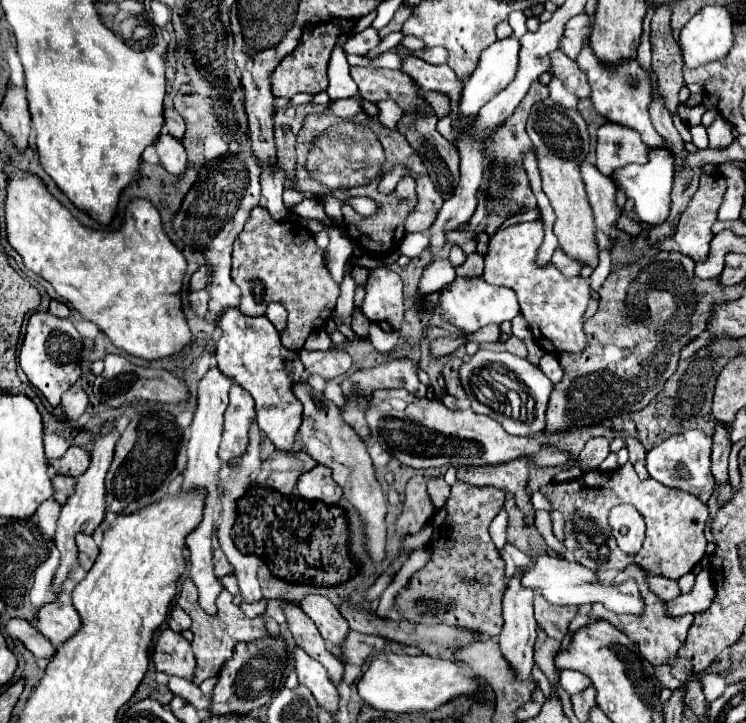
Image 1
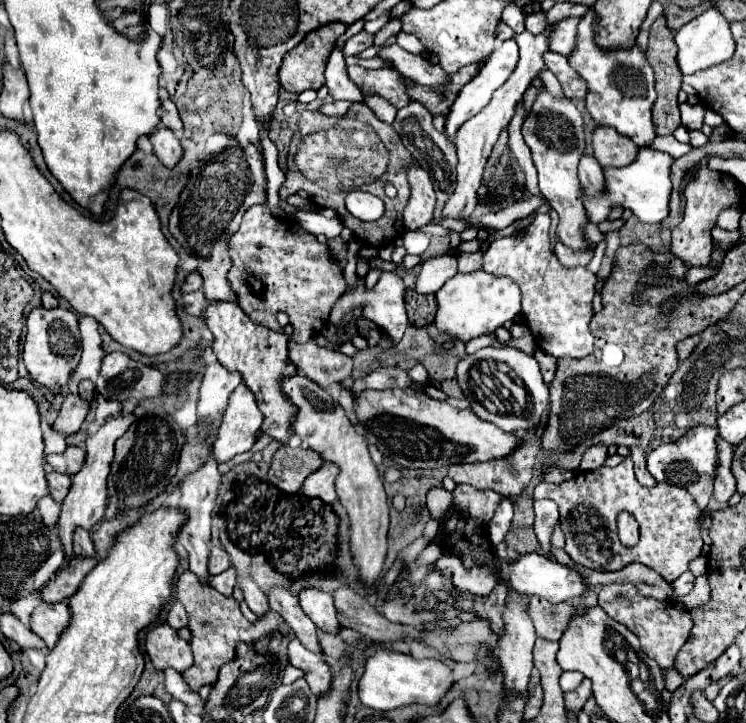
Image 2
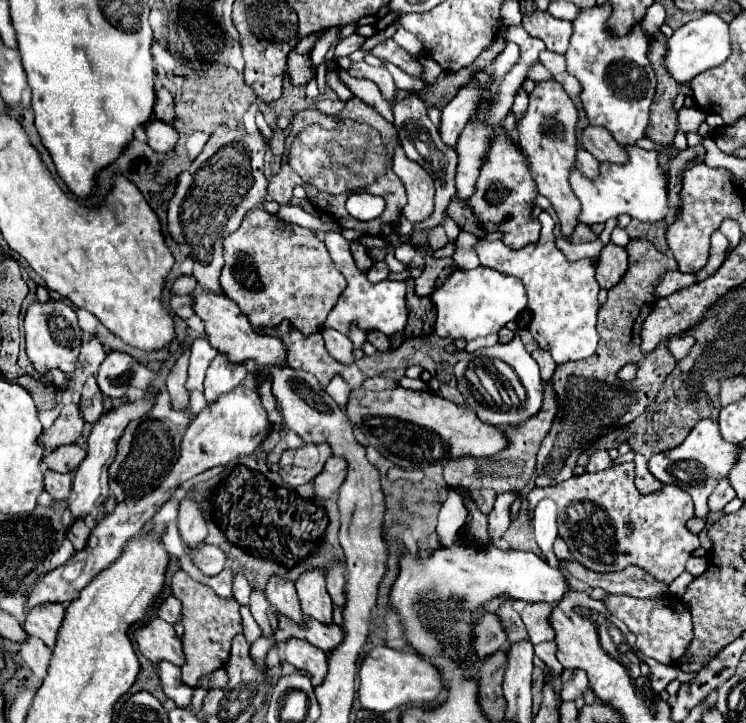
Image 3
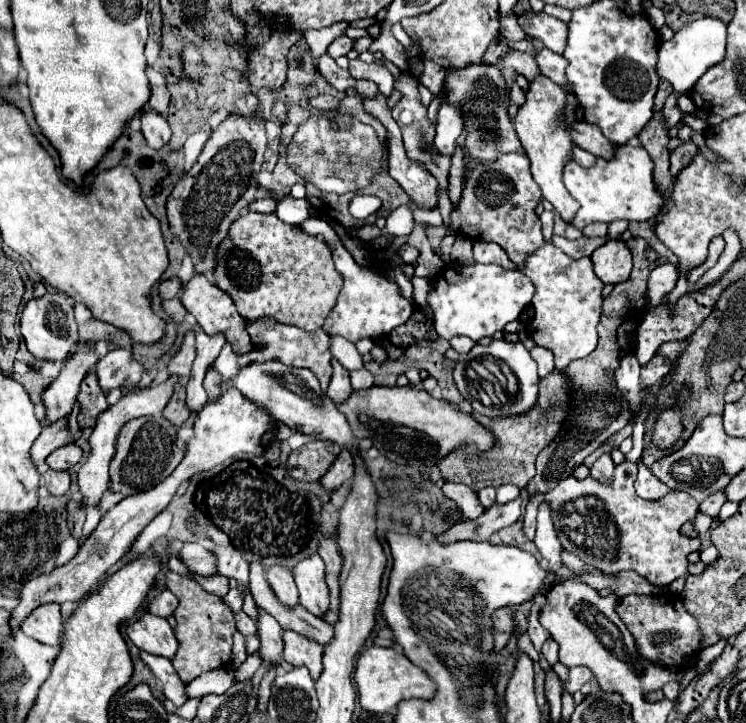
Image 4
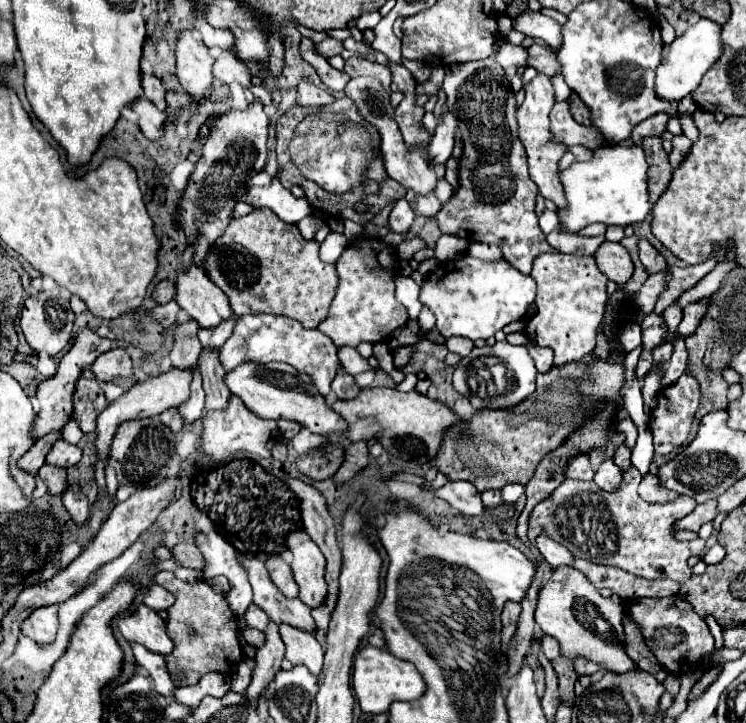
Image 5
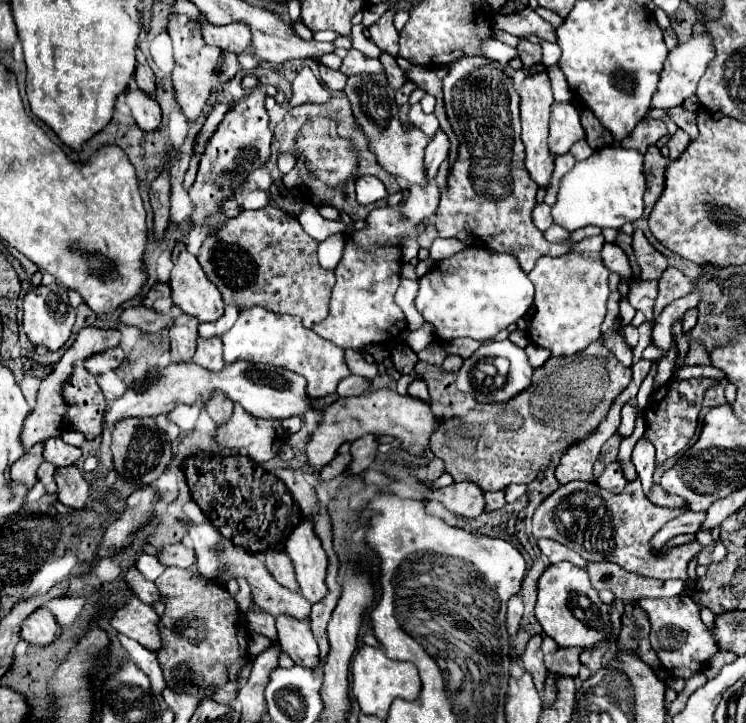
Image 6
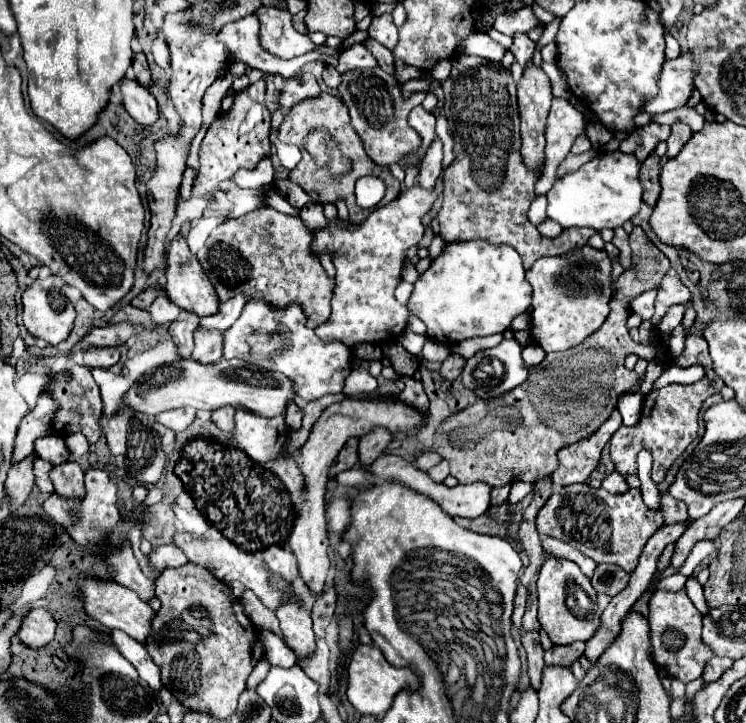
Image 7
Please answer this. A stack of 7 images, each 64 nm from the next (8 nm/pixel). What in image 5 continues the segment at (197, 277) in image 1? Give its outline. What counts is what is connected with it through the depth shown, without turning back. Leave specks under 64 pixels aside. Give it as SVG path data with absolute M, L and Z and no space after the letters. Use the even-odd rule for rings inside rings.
M162 280L156 284L154 292L152 292L152 300L156 304L166 304L174 298L174 282L172 280Z

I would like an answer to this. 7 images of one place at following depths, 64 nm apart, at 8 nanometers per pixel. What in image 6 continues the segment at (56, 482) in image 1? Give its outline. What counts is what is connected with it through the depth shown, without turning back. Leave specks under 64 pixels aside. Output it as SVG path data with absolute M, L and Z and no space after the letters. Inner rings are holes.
M42 462L40 468L38 468L38 480L44 484L46 492L48 494L54 494L56 492L56 482L54 482L54 472L56 472L56 466L54 464L48 464L48 462Z

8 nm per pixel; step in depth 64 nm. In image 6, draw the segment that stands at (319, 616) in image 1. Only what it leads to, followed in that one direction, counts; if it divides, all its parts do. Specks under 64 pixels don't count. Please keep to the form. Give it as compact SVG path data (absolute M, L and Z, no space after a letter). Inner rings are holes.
M304 516L302 524L286 540L286 552L294 562L296 580L302 588L302 596L308 602L318 602L326 596L326 570L328 570L328 556L322 550L320 538L314 532L314 520Z

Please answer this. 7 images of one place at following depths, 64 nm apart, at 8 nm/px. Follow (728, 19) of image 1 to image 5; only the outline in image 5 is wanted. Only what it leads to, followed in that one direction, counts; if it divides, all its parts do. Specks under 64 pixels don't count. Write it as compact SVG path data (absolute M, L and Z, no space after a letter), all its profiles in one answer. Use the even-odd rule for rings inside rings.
M700 18L698 24L694 24L690 30L686 30L680 38L676 38L672 44L664 48L662 54L662 64L656 68L656 96L662 102L680 102L684 96L692 94L706 70L718 60L722 54L722 44L720 44L720 24Z

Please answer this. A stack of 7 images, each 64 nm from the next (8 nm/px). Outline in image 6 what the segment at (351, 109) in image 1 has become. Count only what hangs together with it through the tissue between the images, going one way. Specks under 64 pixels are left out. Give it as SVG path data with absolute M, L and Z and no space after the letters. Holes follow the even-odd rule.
M306 66L290 82L290 86L292 86L292 98L288 100L290 106L298 106L304 102L326 102L330 98L330 92L318 82L318 78Z

